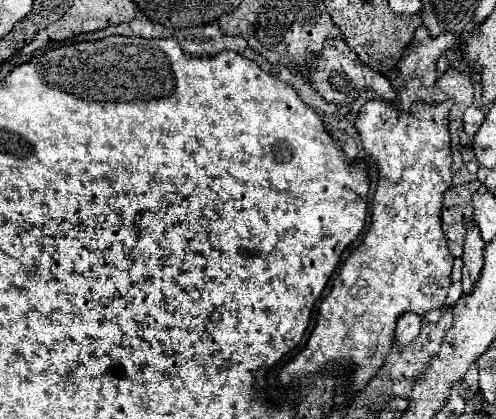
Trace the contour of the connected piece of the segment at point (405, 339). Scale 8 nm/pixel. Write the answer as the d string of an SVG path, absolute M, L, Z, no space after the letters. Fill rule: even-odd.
M416 313L402 315L398 319L398 325L396 325L396 345L398 345L398 349L408 347L414 341L414 337L420 333L420 327L422 327L420 315L416 315Z

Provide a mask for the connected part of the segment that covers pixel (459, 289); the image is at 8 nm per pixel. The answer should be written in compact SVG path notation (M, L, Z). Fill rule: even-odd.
M460 281L454 282L448 289L447 297L444 301L445 311L451 311L453 305L458 301L458 299L463 294L463 287Z

